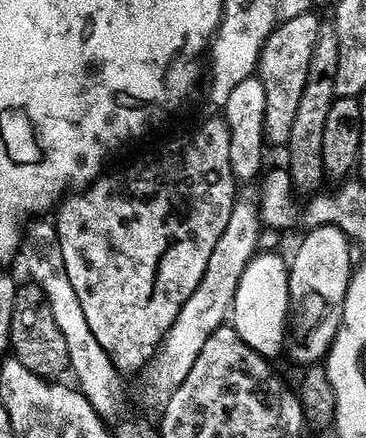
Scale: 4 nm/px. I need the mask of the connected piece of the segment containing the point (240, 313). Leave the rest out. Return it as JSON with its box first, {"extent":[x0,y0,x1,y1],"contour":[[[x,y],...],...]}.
{"extent":[231,252,290,360],"contour":[[[257,252],[250,259],[242,275],[239,278],[238,287],[235,288],[235,296],[231,311],[231,325],[235,333],[255,352],[262,354],[264,358],[273,360],[281,349],[286,349],[285,336],[290,325],[290,301],[289,301],[289,267],[286,259],[281,259],[277,252]]]}

